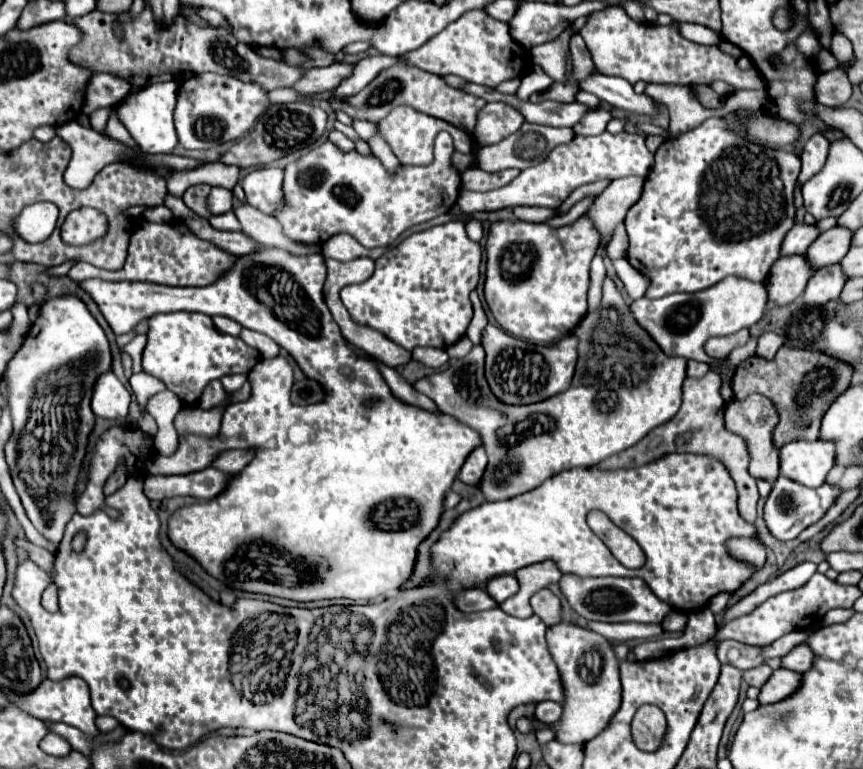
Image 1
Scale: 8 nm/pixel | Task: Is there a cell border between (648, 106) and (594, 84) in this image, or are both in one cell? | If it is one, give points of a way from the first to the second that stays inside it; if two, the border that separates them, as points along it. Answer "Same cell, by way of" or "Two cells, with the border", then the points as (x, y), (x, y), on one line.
Same cell, by way of (636, 105), (611, 97)

